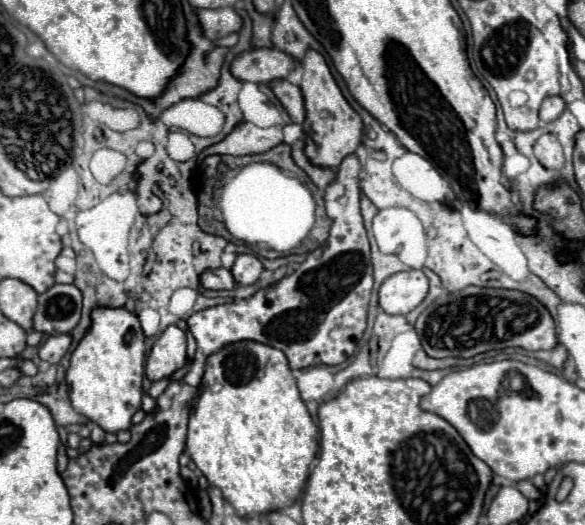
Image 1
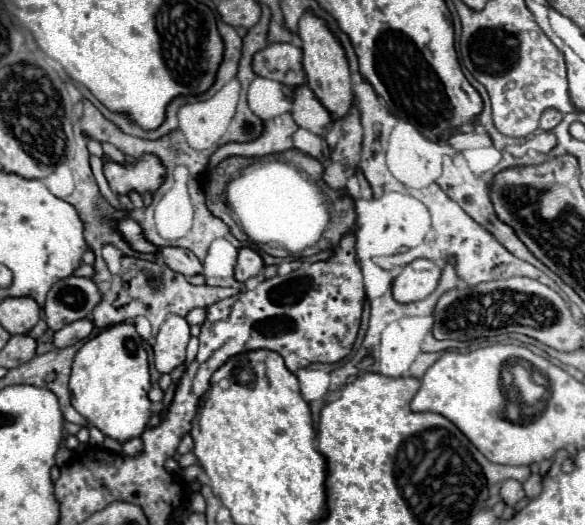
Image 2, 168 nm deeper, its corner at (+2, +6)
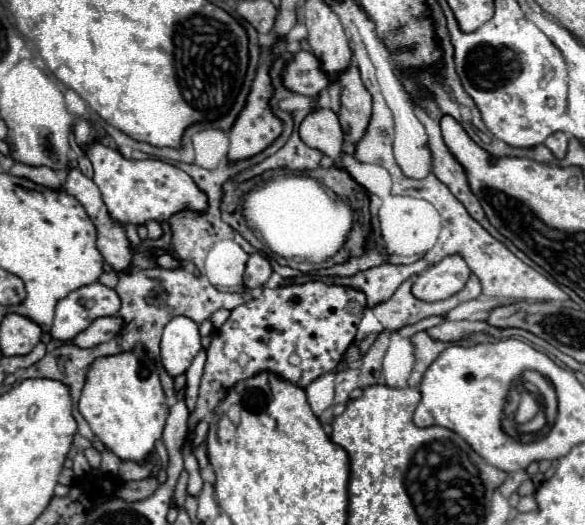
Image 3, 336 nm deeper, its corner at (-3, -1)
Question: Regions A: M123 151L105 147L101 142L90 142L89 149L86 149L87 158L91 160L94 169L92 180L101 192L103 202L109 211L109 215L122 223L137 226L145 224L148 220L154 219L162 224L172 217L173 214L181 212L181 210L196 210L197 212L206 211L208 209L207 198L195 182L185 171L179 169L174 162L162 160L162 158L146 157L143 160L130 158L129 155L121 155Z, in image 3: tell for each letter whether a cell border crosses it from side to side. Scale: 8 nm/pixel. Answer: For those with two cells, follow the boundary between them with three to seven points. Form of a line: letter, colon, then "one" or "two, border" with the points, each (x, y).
A: one

